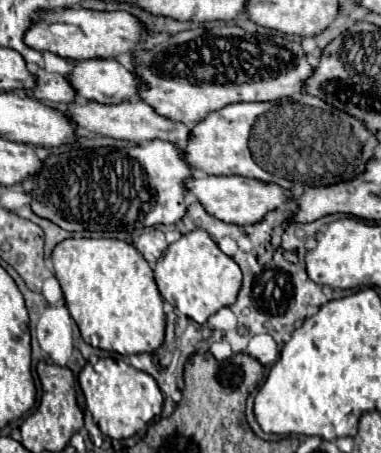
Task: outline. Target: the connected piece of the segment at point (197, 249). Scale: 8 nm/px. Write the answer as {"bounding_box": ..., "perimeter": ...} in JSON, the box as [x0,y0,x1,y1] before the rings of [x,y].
{"bounding_box":[155,230,241,324],"perimeter":[[[193,230],[167,246],[165,256],[157,260],[155,282],[161,296],[173,308],[177,308],[181,314],[195,320],[197,324],[205,324],[211,314],[235,302],[241,288],[241,270],[233,262],[233,258],[219,250],[219,246],[205,230]]]}

